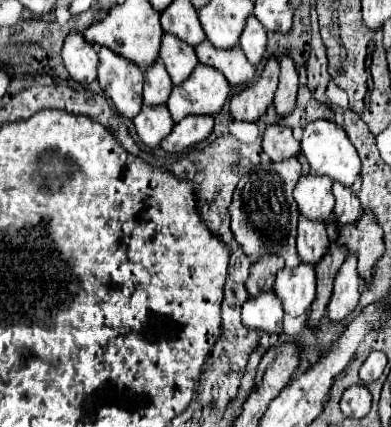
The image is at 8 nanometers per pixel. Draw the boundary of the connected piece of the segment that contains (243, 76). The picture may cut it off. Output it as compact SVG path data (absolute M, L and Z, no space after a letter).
M204 39L194 47L194 51L200 63L222 71L232 87L244 87L254 79L254 67L248 63L240 47L218 49L208 39Z

